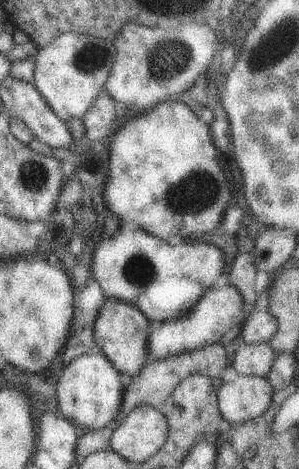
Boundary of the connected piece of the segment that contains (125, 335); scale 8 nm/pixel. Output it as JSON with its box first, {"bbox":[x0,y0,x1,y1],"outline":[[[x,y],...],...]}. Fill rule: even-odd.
{"bbox":[93,300,151,378],"outline":[[[106,300],[95,319],[93,335],[95,335],[96,350],[102,352],[121,374],[127,374],[131,378],[137,377],[150,359],[149,331],[151,331],[149,317],[143,315],[135,305]]]}

